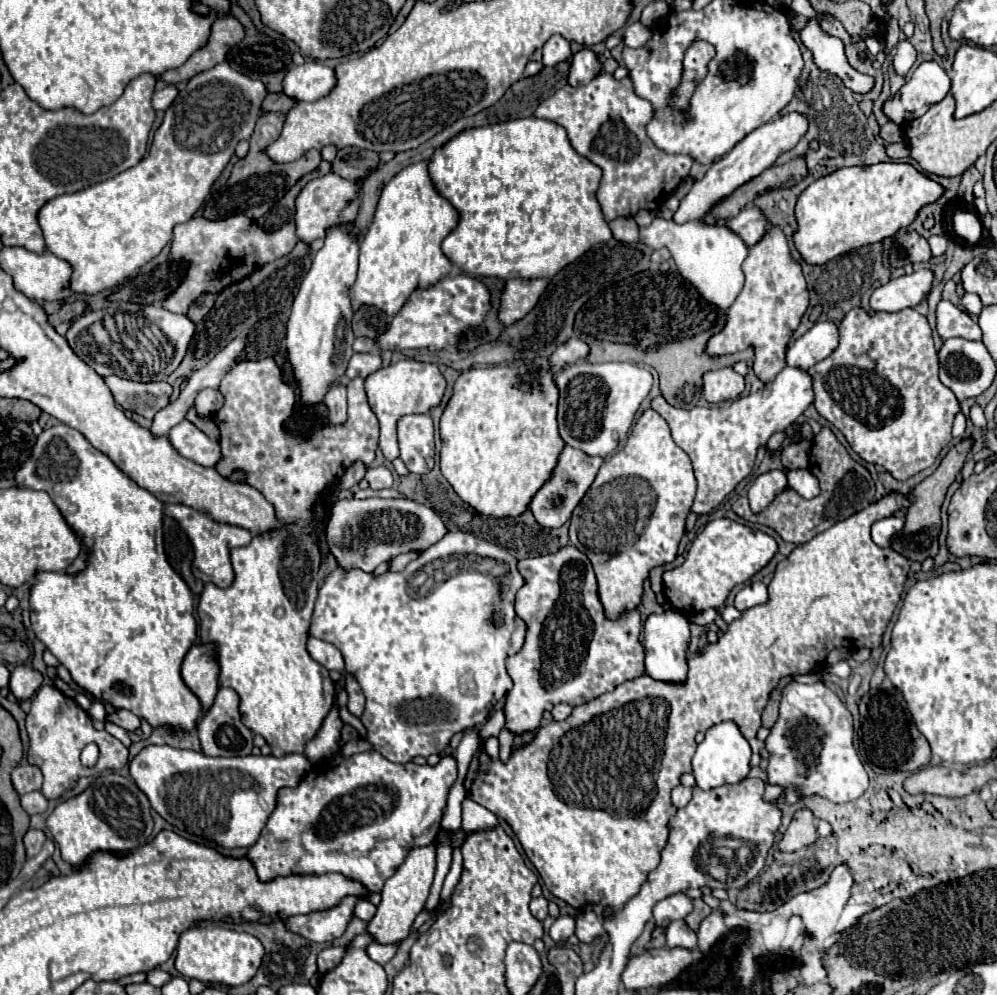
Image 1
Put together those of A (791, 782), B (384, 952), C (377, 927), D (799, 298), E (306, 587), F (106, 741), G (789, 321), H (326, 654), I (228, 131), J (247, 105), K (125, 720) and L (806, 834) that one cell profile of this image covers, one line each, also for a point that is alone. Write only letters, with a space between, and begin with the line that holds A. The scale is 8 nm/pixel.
A
B
C
D G
E
F
H
I J
K
L

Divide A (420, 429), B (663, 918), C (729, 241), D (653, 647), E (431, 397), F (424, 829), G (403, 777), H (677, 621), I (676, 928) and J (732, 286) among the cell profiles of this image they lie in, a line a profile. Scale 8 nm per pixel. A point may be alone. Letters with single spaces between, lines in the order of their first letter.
A
B
C J
D H
E
F G
I

